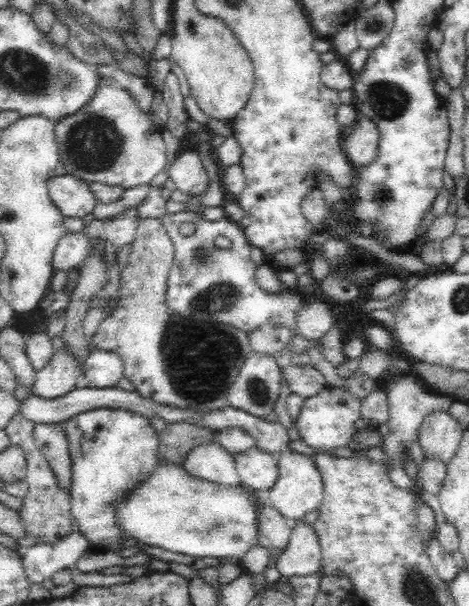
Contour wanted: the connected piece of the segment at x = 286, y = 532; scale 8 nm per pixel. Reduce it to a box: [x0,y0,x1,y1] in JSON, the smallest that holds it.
[257,503,292,554]

